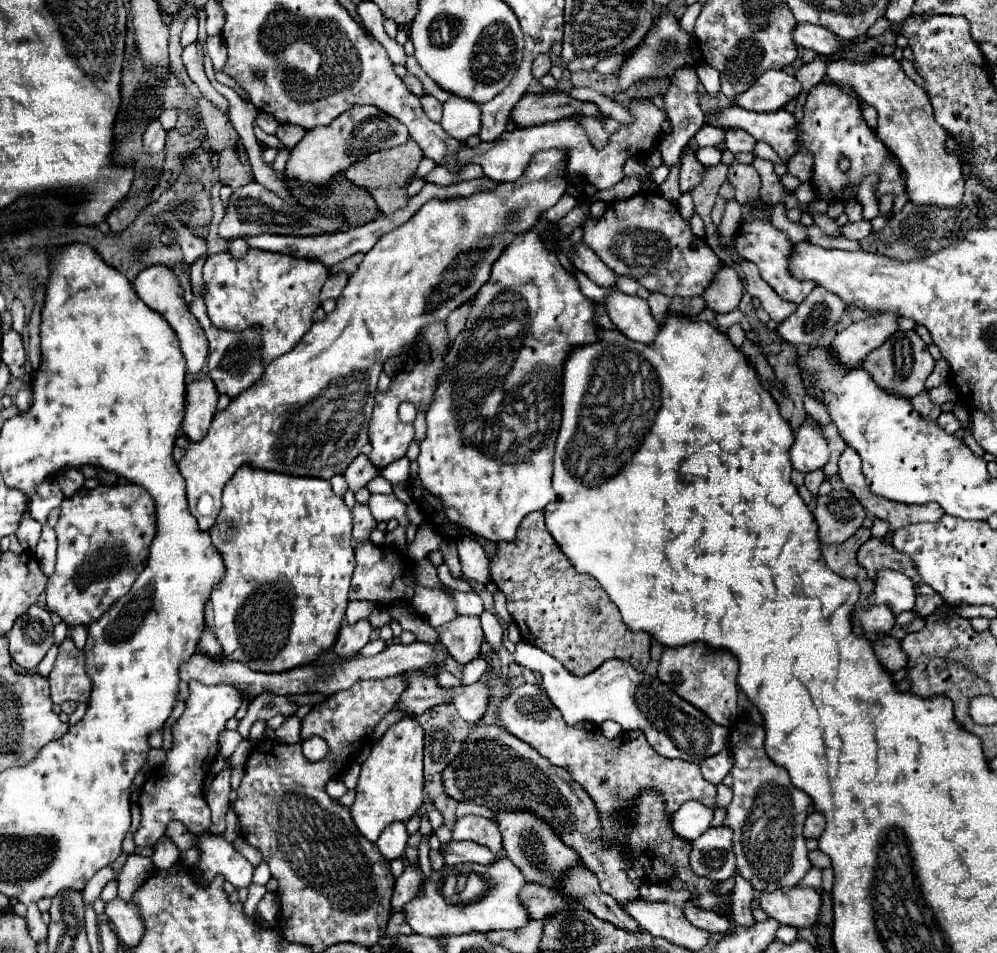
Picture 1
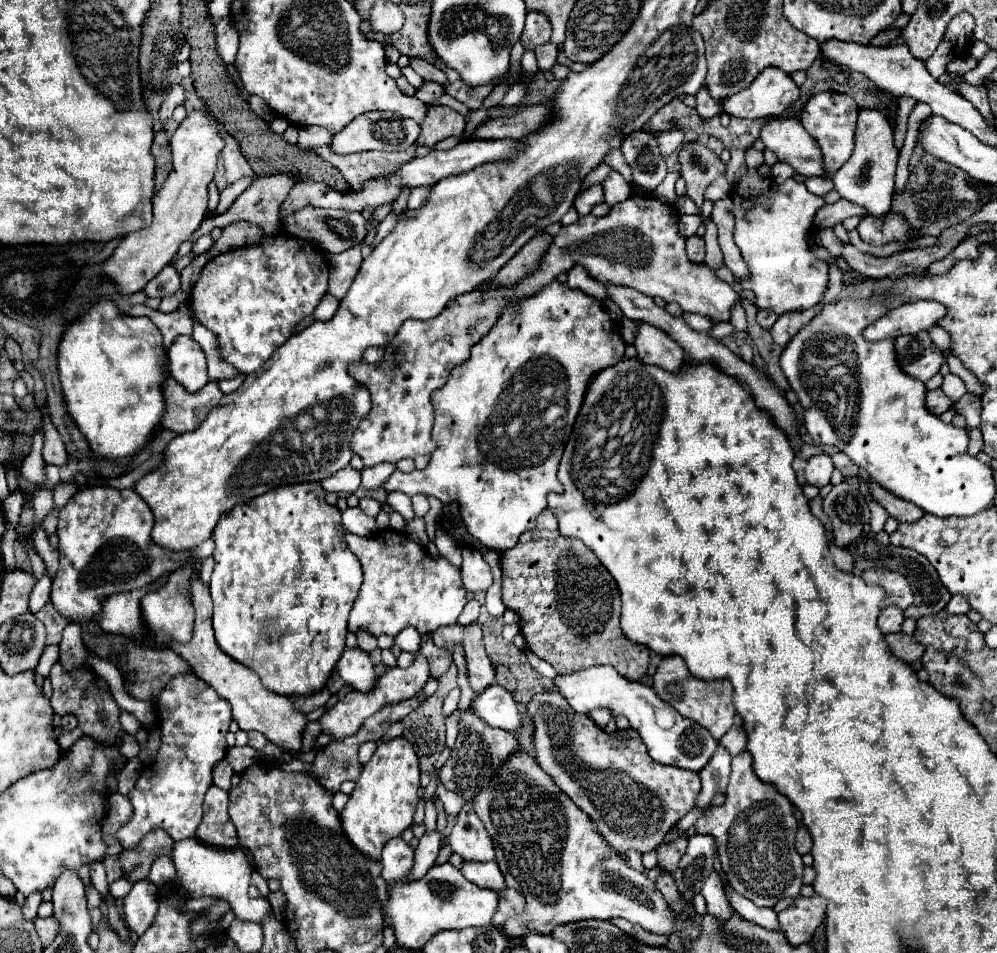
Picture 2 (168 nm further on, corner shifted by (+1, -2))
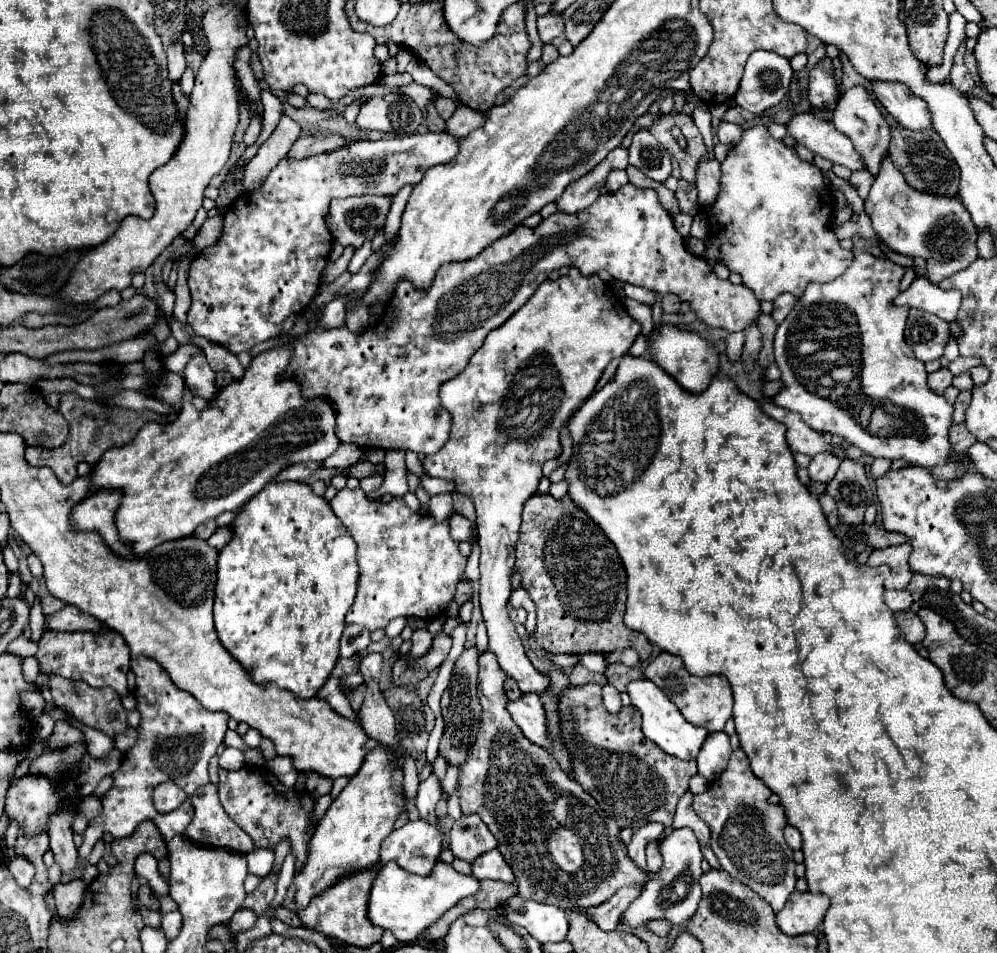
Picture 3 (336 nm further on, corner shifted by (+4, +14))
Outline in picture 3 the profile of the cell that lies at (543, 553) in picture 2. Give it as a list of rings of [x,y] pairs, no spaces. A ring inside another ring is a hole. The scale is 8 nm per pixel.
[[[534,494],[526,500],[522,512],[514,572],[522,570],[522,588],[536,604],[536,642],[550,654],[610,654],[634,648],[646,662],[652,644],[624,624],[626,570],[616,546],[582,508],[568,512],[566,506],[576,504],[568,496],[554,500],[550,494]]]

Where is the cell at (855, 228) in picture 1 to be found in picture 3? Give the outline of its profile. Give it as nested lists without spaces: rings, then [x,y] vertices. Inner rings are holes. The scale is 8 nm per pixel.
[[[884,156],[884,164],[870,188],[870,196],[864,202],[872,226],[882,242],[886,242],[894,252],[908,258],[926,260],[926,278],[932,284],[968,268],[978,258],[978,228],[972,224],[958,196],[928,196],[928,192],[916,192],[908,188],[908,182],[896,170],[890,156]]]

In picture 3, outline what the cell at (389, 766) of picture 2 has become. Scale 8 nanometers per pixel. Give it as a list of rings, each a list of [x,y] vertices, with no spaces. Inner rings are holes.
[[[380,746],[368,752],[356,778],[348,782],[348,786],[340,792],[340,796],[332,802],[320,820],[310,840],[308,860],[300,872],[294,874],[294,880],[288,886],[288,894],[282,900],[284,908],[290,912],[300,912],[314,896],[328,890],[340,878],[358,870],[368,870],[380,862],[380,844],[390,836],[398,814],[404,810],[402,780],[404,776],[400,758],[396,764],[394,756]]]

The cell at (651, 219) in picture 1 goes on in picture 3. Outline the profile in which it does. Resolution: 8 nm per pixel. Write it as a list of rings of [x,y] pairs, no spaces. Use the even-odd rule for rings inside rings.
[[[630,182],[624,184],[618,192],[604,192],[598,196],[598,200],[576,212],[576,214],[562,214],[562,212],[556,212],[552,214],[550,218],[542,220],[536,228],[528,228],[528,226],[520,226],[516,230],[512,230],[508,236],[502,236],[500,240],[496,240],[496,244],[490,244],[488,248],[484,248],[484,252],[480,252],[480,256],[472,258],[472,260],[464,260],[464,264],[444,264],[444,268],[440,268],[436,272],[436,280],[432,282],[432,288],[426,288],[424,292],[420,292],[420,288],[412,288],[412,284],[408,284],[408,280],[400,280],[400,288],[396,288],[396,296],[392,296],[388,308],[386,308],[386,314],[384,314],[384,322],[378,322],[376,326],[372,326],[370,330],[364,330],[364,332],[350,332],[346,326],[344,328],[330,328],[330,330],[310,330],[308,334],[304,334],[302,338],[298,338],[298,342],[294,344],[292,348],[292,360],[284,372],[284,378],[294,378],[300,382],[300,388],[302,388],[302,396],[306,398],[326,398],[332,408],[336,410],[336,436],[342,440],[342,442],[348,442],[348,444],[356,444],[360,448],[384,448],[384,450],[412,450],[412,452],[422,452],[422,454],[434,454],[438,452],[450,438],[450,430],[452,430],[452,416],[448,410],[442,408],[440,404],[440,398],[438,398],[438,392],[440,392],[440,384],[444,384],[446,380],[458,376],[468,360],[472,358],[472,354],[482,346],[482,342],[486,340],[488,332],[492,332],[494,328],[502,326],[516,310],[520,310],[520,306],[524,306],[528,302],[528,298],[536,292],[536,288],[544,282],[546,274],[550,274],[552,270],[558,270],[562,266],[576,266],[584,276],[590,276],[590,274],[596,274],[598,270],[608,270],[616,280],[620,282],[630,282],[634,286],[642,286],[642,288],[648,288],[648,290],[654,290],[654,292],[660,292],[660,294],[676,294],[680,298],[680,302],[688,302],[690,304],[690,310],[708,326],[712,328],[724,328],[728,332],[742,332],[744,328],[748,326],[754,326],[758,316],[760,316],[760,302],[756,300],[754,292],[746,286],[734,286],[730,280],[720,280],[712,270],[710,266],[702,260],[702,258],[696,258],[692,256],[686,246],[684,246],[684,240],[682,236],[676,232],[674,228],[674,222],[672,222],[672,216],[660,206],[658,202],[658,194],[652,190],[652,188],[636,188],[632,186]]]

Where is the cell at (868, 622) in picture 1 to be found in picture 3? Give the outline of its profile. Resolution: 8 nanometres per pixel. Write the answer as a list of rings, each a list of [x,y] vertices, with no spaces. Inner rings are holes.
[[[886,590],[884,602],[892,612],[908,610],[912,606],[912,594],[908,590]]]

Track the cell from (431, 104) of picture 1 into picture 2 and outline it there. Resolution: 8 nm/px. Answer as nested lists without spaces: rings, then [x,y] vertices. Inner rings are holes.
[[[429,106],[427,118],[421,126],[417,146],[431,148],[447,136],[461,136],[465,130],[465,118],[447,106]]]

